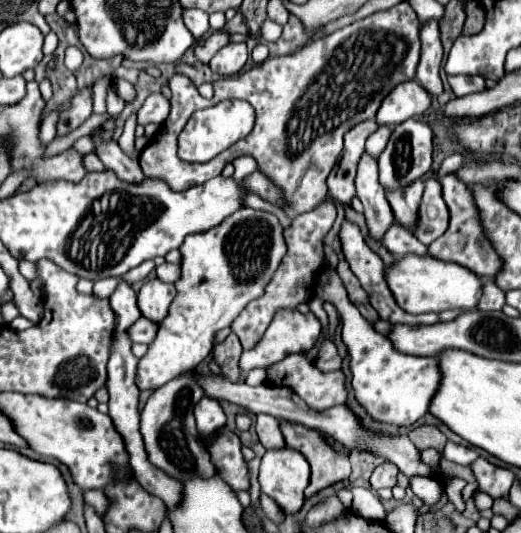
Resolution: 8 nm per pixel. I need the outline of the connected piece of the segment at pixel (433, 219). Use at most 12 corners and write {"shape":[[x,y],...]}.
{"shape":[[425,181],[415,237],[431,245],[449,225],[441,183]]}

